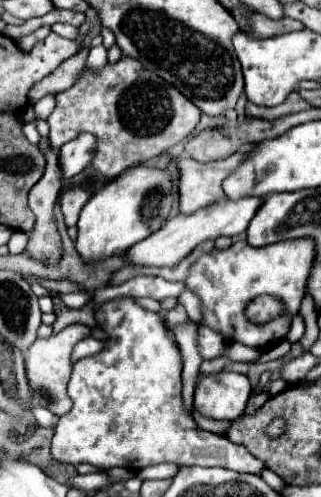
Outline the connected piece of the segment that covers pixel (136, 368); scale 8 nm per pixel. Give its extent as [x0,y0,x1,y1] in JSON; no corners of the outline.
[52,298,266,474]

